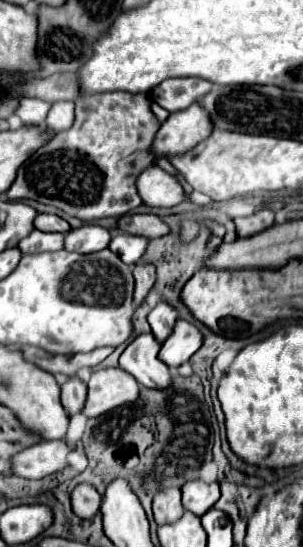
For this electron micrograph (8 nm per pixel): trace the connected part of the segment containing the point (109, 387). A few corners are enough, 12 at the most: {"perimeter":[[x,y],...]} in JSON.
{"perimeter":[[119,367],[93,371],[81,411],[135,403],[141,385]]}

